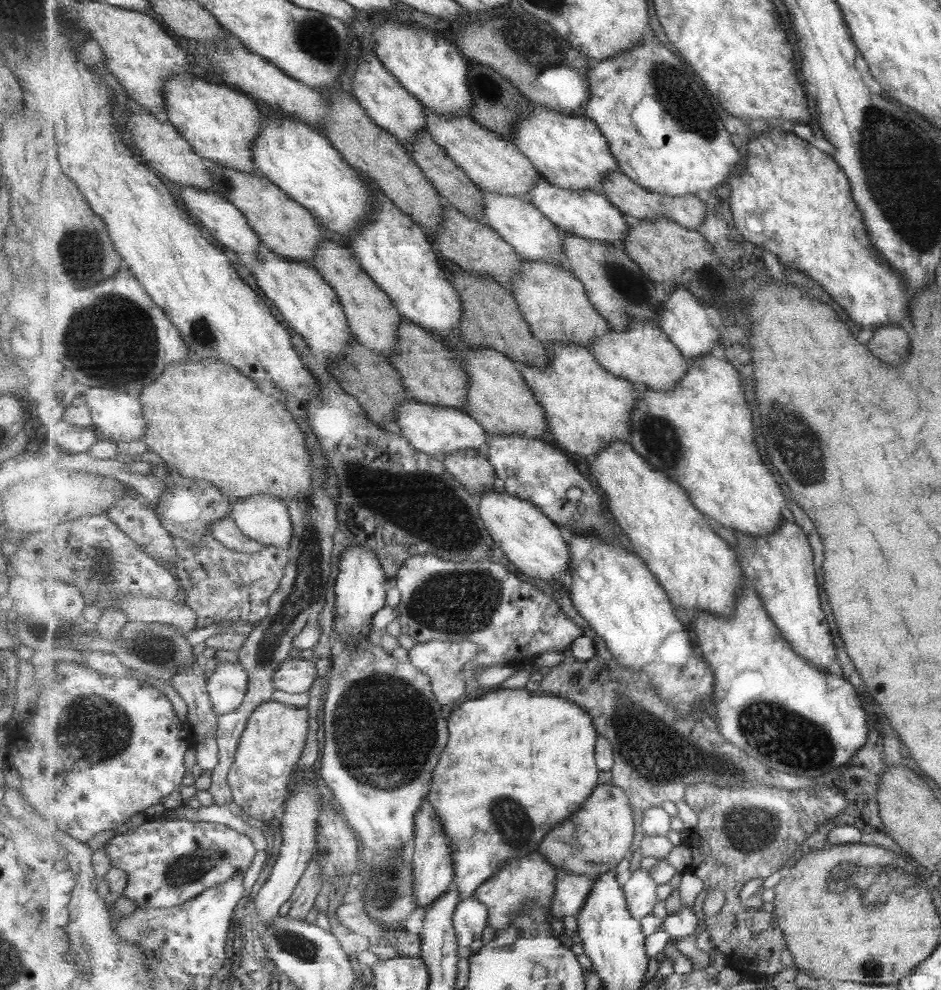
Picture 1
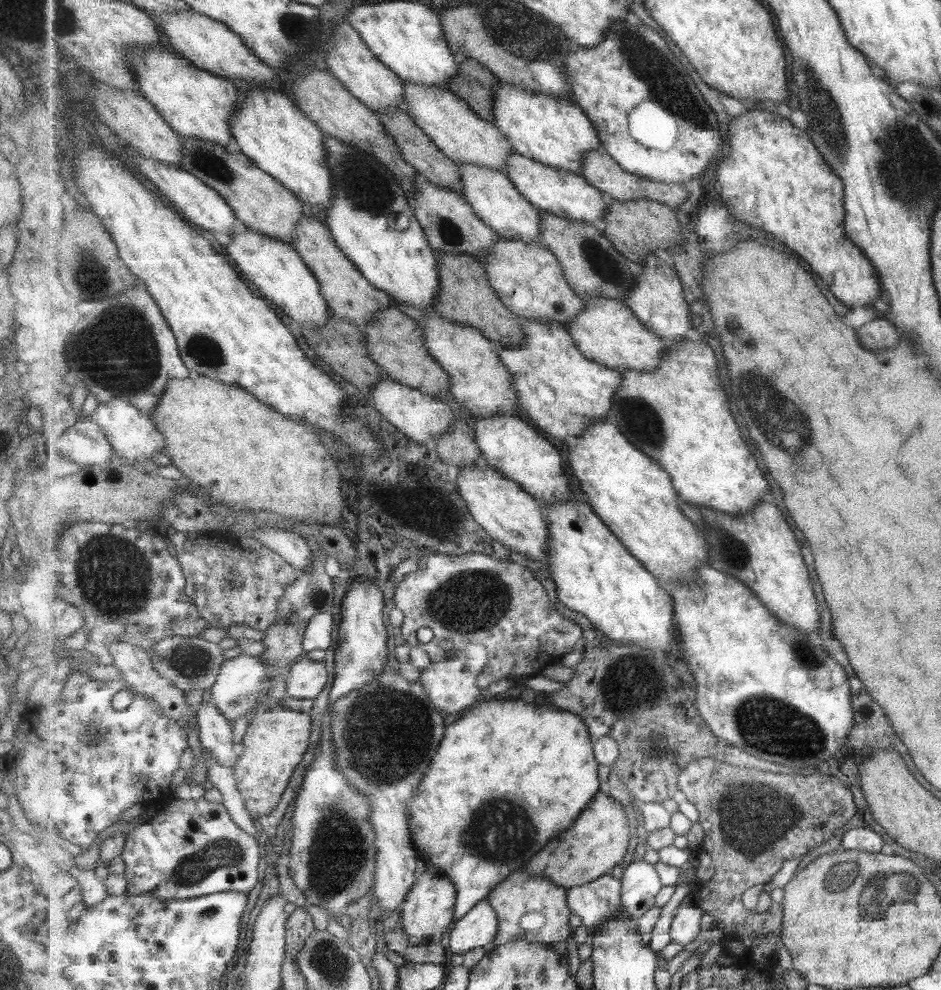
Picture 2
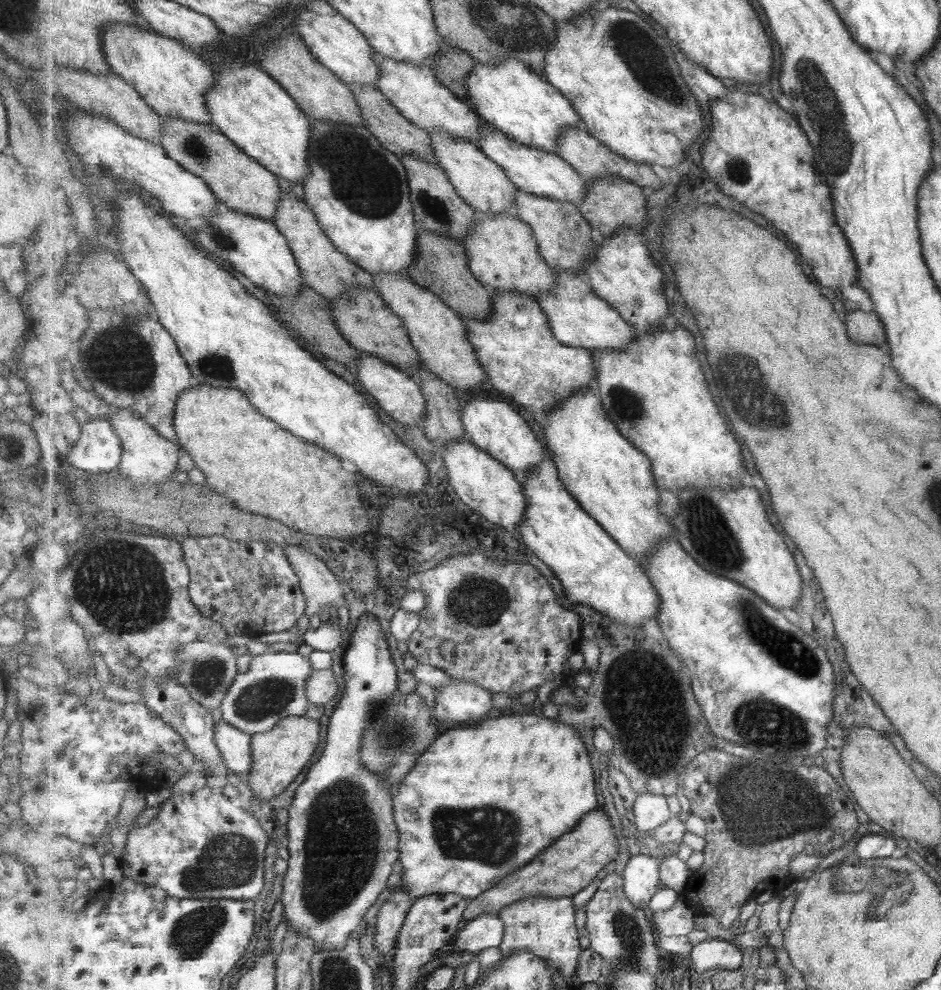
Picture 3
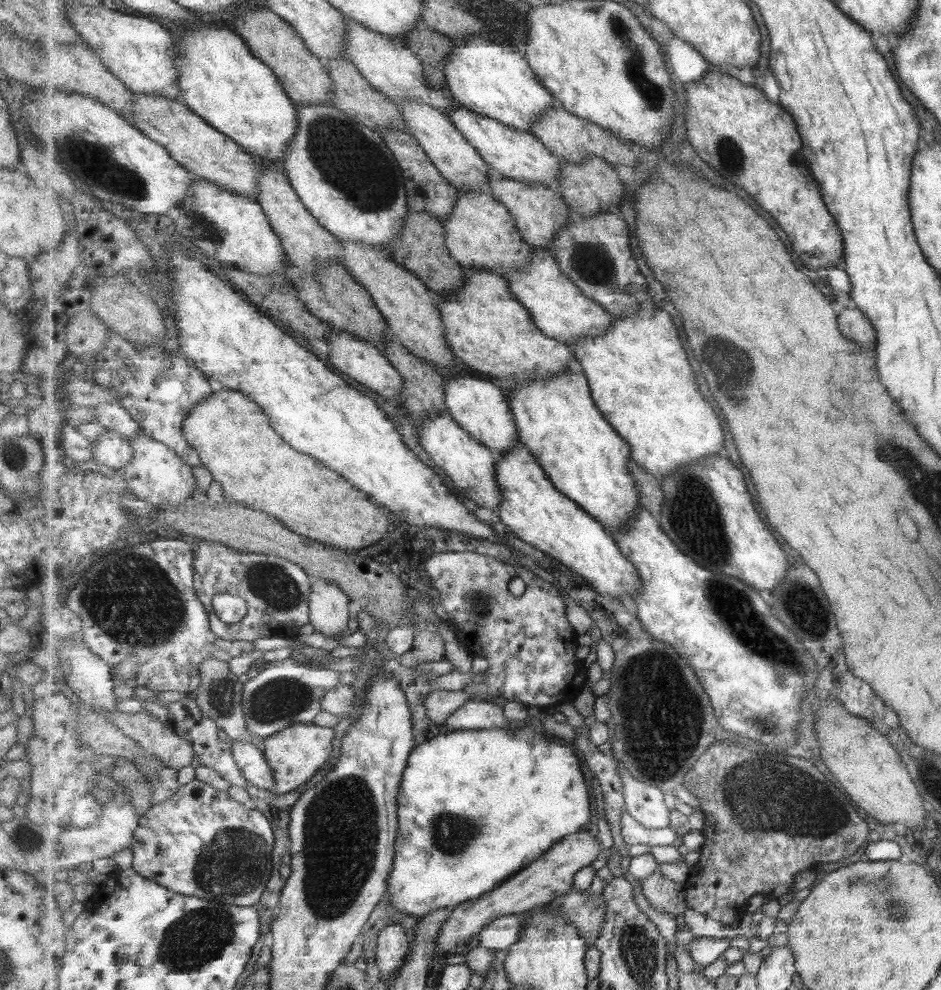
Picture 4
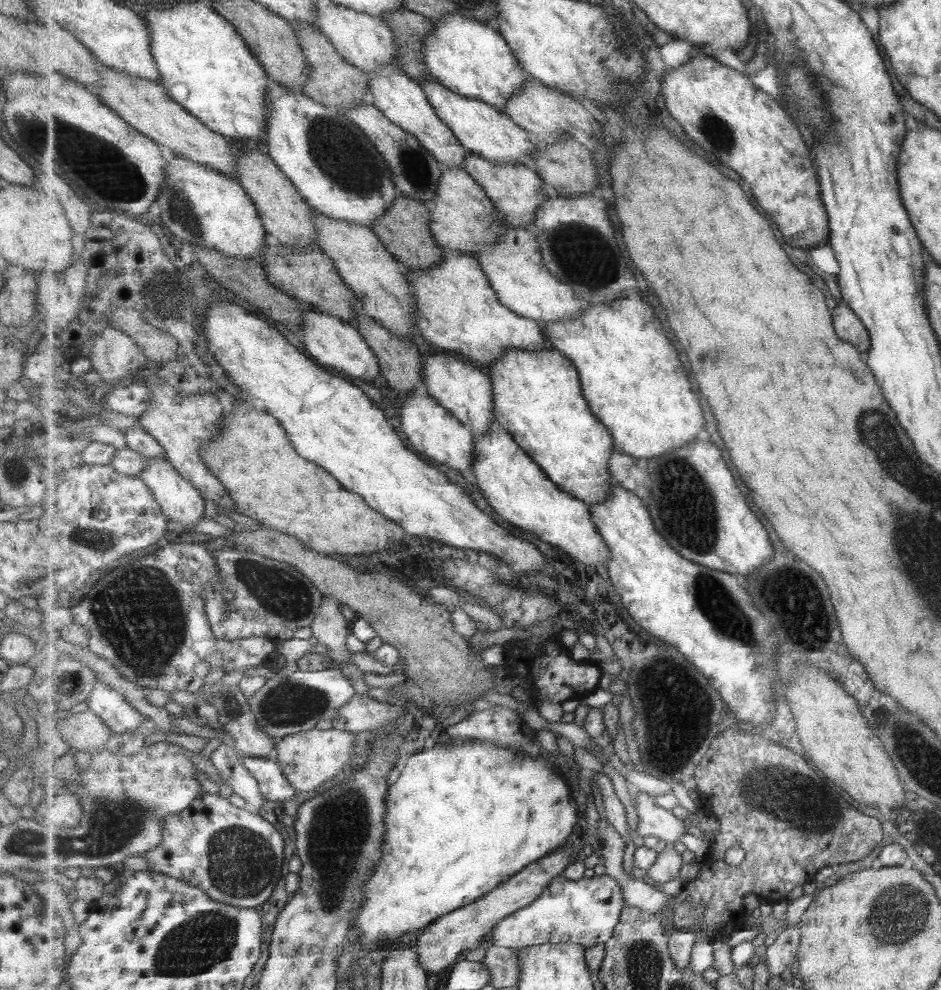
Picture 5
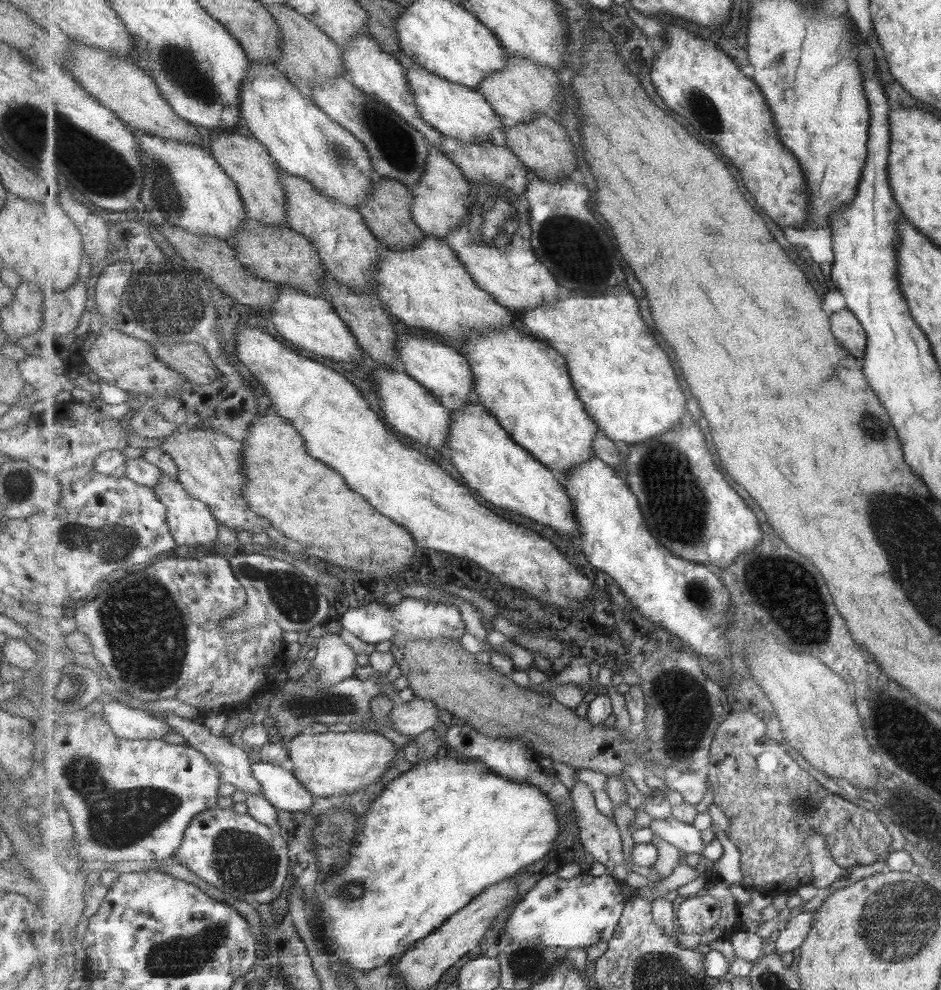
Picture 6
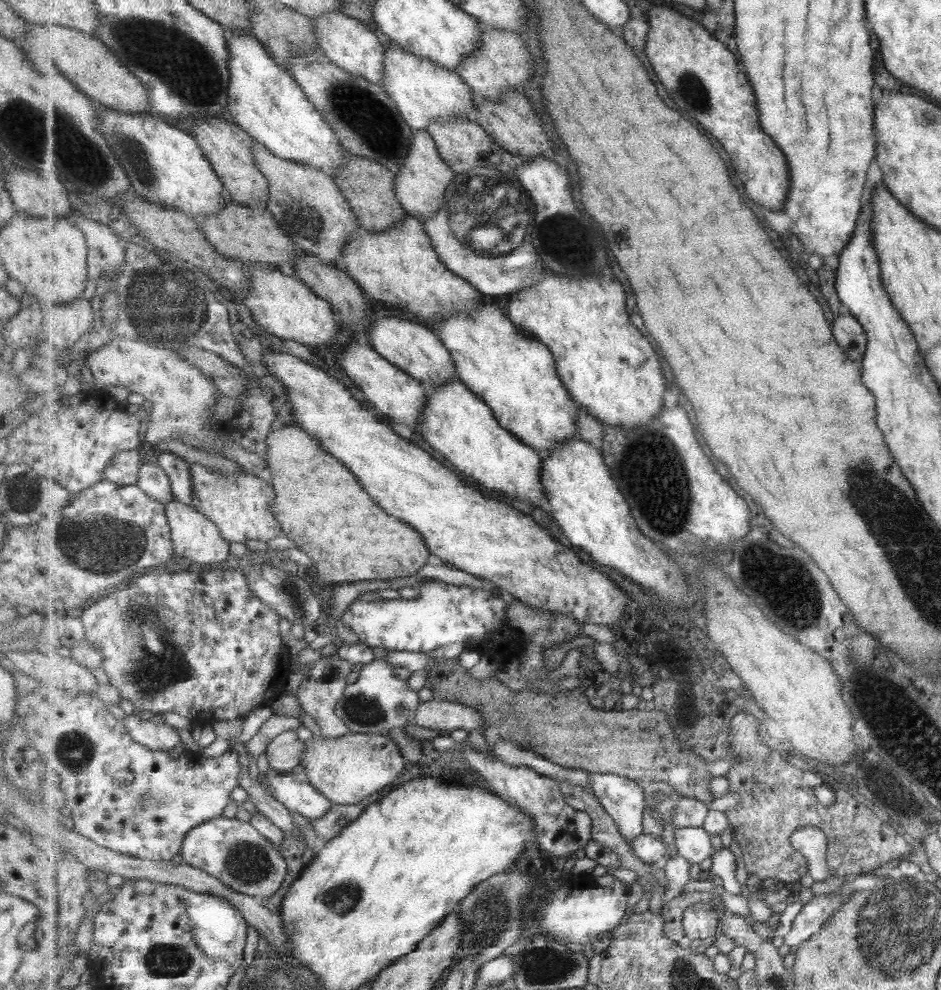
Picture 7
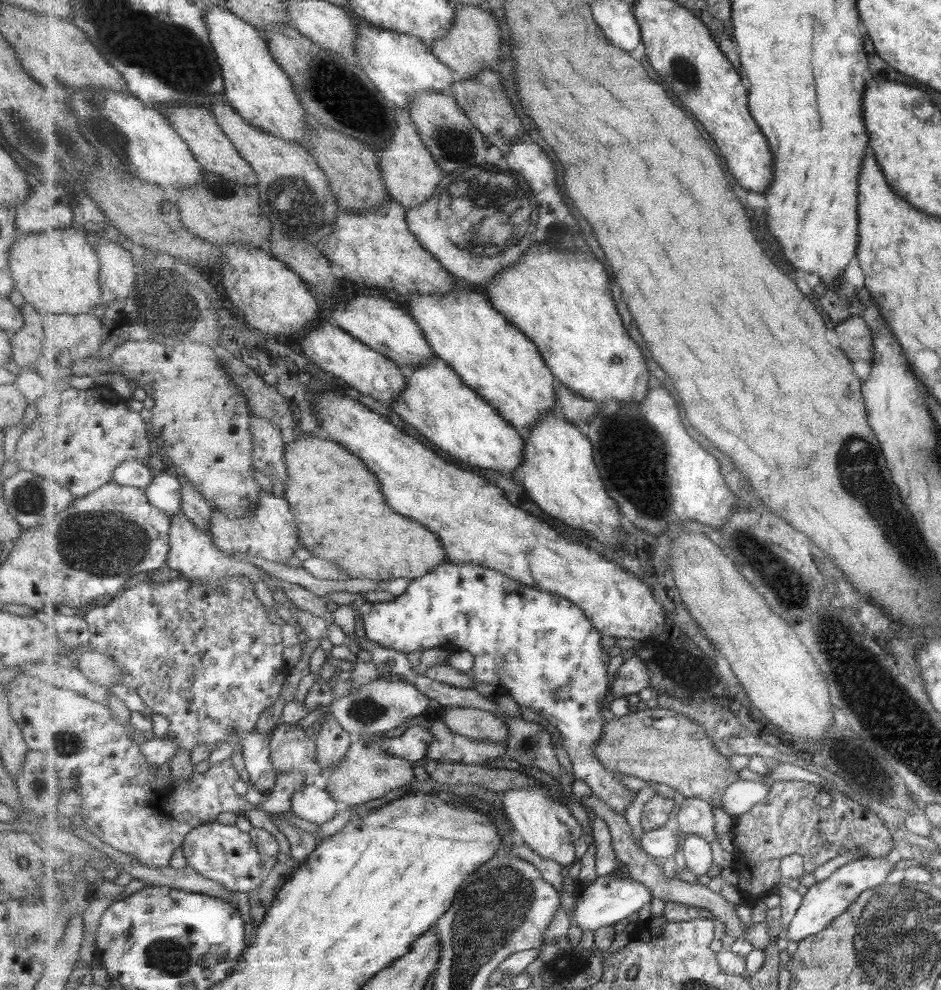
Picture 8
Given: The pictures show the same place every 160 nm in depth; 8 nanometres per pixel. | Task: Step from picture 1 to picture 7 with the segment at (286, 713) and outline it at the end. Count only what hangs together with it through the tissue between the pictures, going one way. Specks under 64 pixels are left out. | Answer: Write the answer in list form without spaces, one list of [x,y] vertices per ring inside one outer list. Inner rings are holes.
[[[349,732],[339,738],[323,739],[313,737],[311,740],[306,741],[306,745],[307,752],[302,758],[301,765],[308,777],[308,781],[335,804],[359,804],[363,798],[375,794],[377,790],[385,788],[387,784],[391,785],[391,782],[408,766],[403,760],[399,746],[388,734]]]

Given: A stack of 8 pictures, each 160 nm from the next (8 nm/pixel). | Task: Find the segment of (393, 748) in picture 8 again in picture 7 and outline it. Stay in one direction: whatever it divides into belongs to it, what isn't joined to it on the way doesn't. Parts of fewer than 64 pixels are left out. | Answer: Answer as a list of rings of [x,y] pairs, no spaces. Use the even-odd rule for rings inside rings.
[[[437,736],[431,740],[437,751],[455,752],[460,750],[472,774],[485,778],[487,786],[516,807],[521,807],[535,822],[535,840],[539,848],[555,857],[569,857],[576,850],[584,849],[592,839],[593,819],[585,811],[576,810],[565,802],[565,796],[557,779],[539,774],[527,765],[510,765],[491,750],[479,752],[465,739],[458,743],[453,737]]]

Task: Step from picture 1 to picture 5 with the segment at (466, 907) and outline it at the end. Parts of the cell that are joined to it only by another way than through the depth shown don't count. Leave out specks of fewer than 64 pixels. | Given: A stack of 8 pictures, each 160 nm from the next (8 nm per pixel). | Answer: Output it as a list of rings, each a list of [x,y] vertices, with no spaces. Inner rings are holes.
[[[606,873],[592,878],[571,881],[557,877],[539,901],[505,917],[492,934],[493,944],[505,948],[524,949],[545,943],[581,943],[591,948],[611,940],[625,909],[624,891],[620,882]]]

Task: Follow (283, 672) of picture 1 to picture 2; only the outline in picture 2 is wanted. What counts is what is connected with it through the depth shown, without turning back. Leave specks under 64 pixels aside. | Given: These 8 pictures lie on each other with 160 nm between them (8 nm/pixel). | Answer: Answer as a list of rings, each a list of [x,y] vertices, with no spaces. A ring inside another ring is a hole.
[[[301,656],[287,673],[286,696],[299,700],[313,700],[329,682],[329,671],[324,661],[313,661]]]

